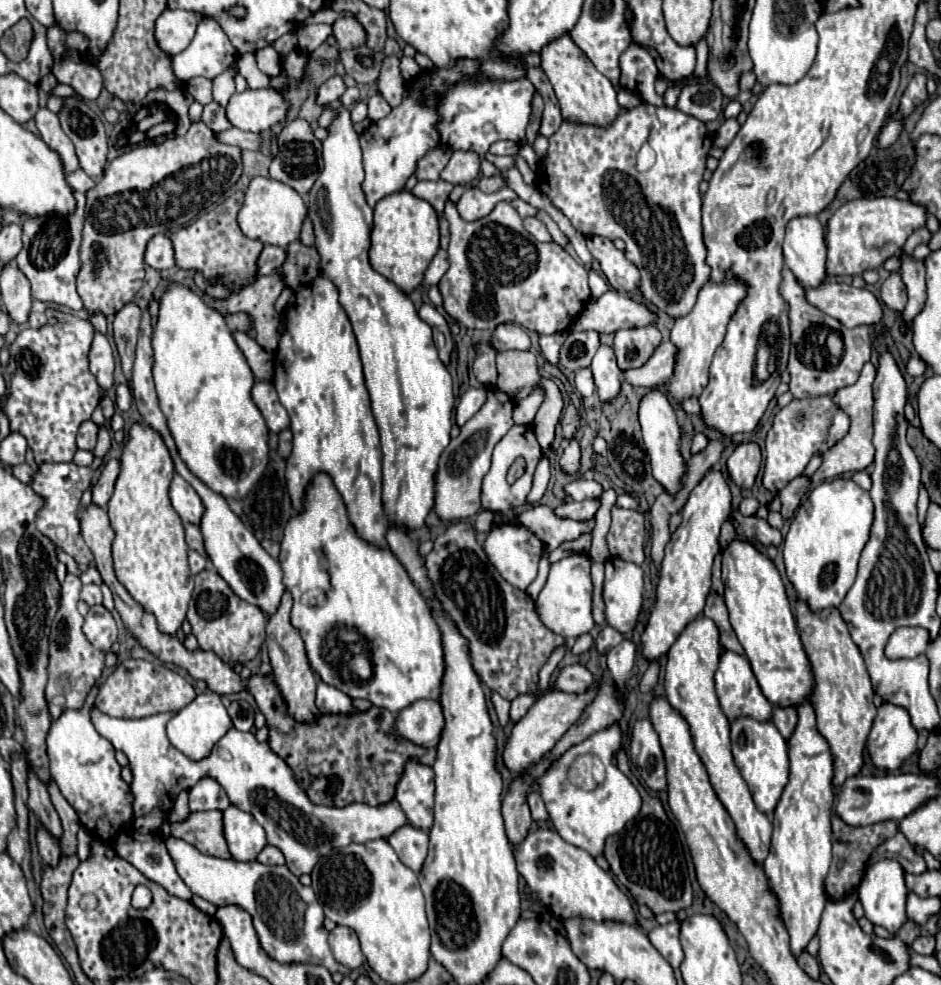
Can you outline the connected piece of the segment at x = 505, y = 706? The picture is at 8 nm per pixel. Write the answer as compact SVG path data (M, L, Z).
M492 693L492 705L494 705L494 709L496 709L496 715L498 715L498 719L500 719L500 725L502 727L506 727L508 725L508 711L510 711L510 701L508 699L504 699L504 697L500 697L500 695L496 695L496 693Z

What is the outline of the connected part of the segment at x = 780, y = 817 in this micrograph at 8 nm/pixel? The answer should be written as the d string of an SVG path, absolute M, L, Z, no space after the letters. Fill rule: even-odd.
M810 699L798 705L798 723L792 739L788 739L788 755L790 781L774 811L774 833L764 871L772 891L780 899L780 915L790 933L790 947L794 955L798 955L818 931L820 915L826 905L824 879L832 861L830 815L834 805L834 755L816 727L816 713Z

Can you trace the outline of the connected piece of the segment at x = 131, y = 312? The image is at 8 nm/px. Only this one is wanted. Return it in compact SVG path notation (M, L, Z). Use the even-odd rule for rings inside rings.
M126 303L114 317L114 341L118 347L118 355L122 359L122 369L126 379L130 379L132 375L140 317L142 317L142 311L136 303Z

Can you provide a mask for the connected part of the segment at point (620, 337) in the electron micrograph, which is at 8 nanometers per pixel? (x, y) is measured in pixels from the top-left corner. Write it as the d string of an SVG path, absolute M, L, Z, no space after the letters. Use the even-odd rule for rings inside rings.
M656 325L622 329L614 335L614 353L622 371L642 367L654 349L660 345L660 331Z

